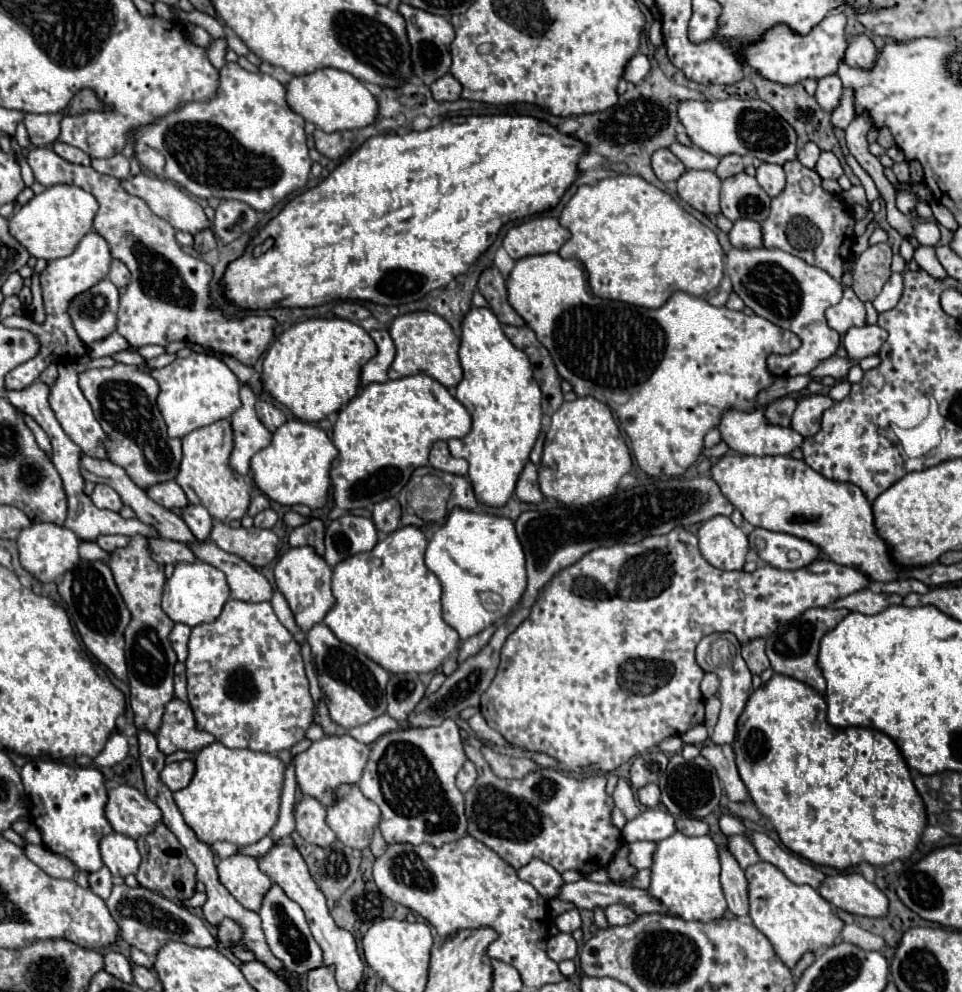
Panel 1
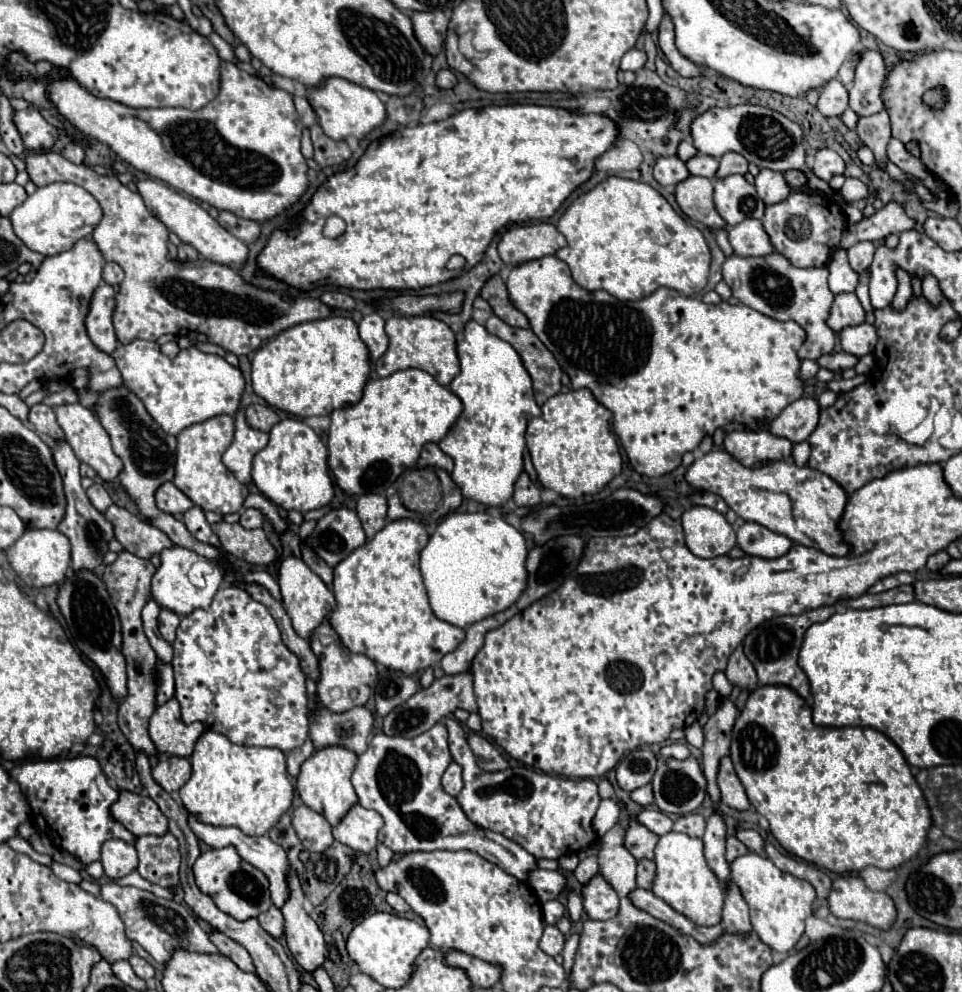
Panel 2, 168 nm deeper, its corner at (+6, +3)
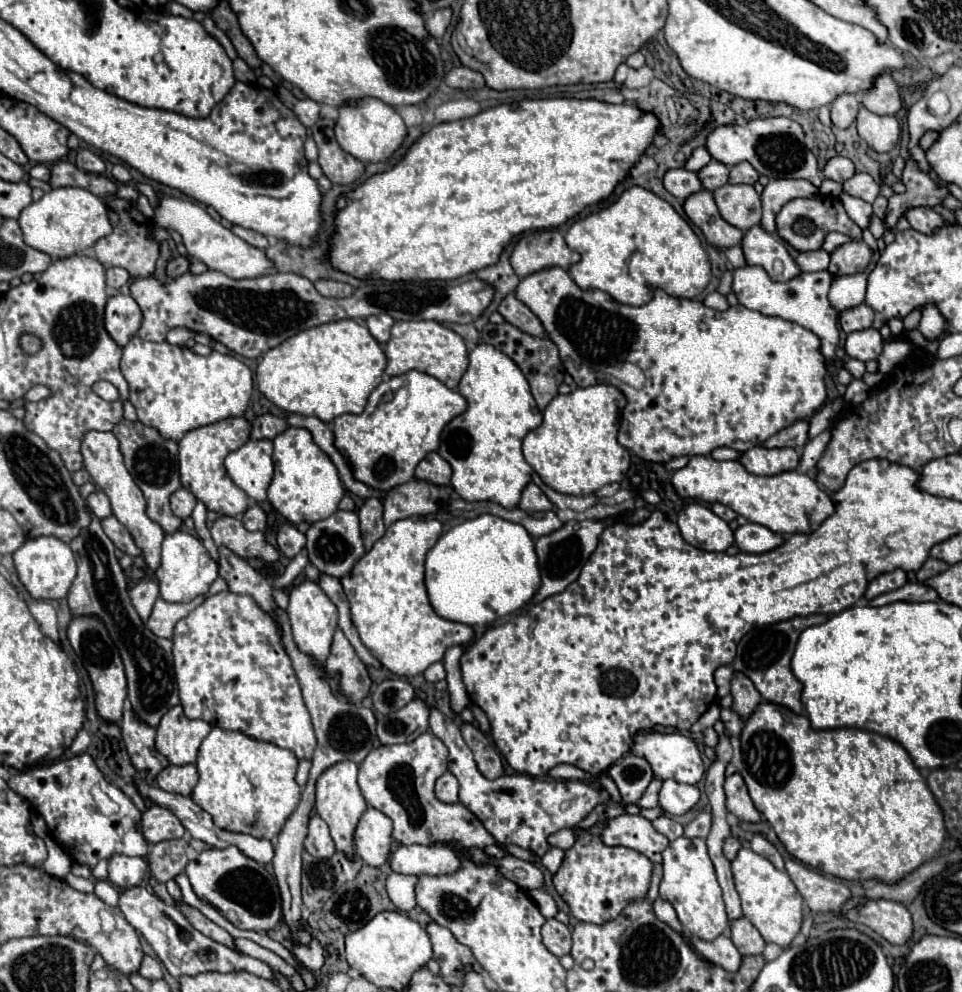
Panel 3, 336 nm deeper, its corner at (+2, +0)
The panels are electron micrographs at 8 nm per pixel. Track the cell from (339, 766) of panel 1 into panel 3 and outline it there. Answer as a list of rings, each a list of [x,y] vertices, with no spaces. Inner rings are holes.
[[[350,760],[338,762],[334,766],[330,766],[316,784],[316,812],[318,816],[328,824],[332,840],[336,844],[336,850],[342,852],[348,860],[354,858],[354,830],[356,824],[360,820],[360,816],[364,814],[364,810],[368,808],[358,782],[356,782],[356,774],[358,774],[358,766]]]

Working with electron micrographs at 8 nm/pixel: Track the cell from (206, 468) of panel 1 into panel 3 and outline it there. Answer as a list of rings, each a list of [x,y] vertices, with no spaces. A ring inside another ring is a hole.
[[[240,418],[220,420],[196,430],[190,430],[180,442],[180,478],[182,486],[188,488],[198,500],[206,504],[208,510],[224,514],[224,516],[238,516],[248,508],[248,496],[230,480],[224,468],[224,458],[238,450],[250,438],[250,422]]]

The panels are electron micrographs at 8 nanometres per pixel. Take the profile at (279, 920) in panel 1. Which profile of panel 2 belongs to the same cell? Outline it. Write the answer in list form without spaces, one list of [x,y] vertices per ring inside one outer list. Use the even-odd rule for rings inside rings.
[[[272,905],[268,911],[264,911],[262,915],[258,915],[258,921],[260,921],[262,929],[270,937],[280,939],[284,935],[284,915],[282,915],[282,911],[276,905]]]

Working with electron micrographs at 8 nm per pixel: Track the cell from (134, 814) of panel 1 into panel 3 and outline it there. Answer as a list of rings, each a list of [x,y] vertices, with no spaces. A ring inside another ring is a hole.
[[[152,806],[142,814],[140,830],[150,844],[158,844],[170,838],[182,838],[186,832],[182,822],[168,808],[162,806]]]

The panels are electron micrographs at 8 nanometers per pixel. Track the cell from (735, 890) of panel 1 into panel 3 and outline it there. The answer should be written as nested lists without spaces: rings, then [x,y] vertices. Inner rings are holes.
[[[746,918],[734,920],[730,924],[730,938],[742,956],[758,956],[766,948],[764,938]]]

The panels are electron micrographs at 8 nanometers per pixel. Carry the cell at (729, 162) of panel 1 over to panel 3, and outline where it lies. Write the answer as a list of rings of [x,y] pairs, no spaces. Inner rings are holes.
[[[740,162],[730,168],[730,184],[756,184],[756,182],[758,172],[748,162]]]

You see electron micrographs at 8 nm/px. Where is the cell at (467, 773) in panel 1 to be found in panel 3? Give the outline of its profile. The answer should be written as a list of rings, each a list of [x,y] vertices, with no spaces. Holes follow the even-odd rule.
[[[446,772],[436,780],[434,792],[440,802],[454,804],[454,802],[458,802],[458,780],[450,772]]]

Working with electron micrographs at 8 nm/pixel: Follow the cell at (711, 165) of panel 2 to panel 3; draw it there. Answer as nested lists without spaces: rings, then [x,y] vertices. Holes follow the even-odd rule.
[[[710,162],[698,172],[698,178],[700,178],[700,182],[702,182],[702,186],[706,190],[714,192],[716,188],[720,188],[720,186],[724,186],[728,182],[728,174],[730,174],[730,168],[726,164]]]

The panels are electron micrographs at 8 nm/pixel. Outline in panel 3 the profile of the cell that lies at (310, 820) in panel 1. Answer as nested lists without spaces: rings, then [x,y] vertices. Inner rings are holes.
[[[312,816],[310,818],[310,826],[308,826],[308,836],[306,836],[304,848],[306,848],[306,852],[310,852],[316,858],[330,858],[336,852],[334,840],[330,838],[328,824],[320,816]]]

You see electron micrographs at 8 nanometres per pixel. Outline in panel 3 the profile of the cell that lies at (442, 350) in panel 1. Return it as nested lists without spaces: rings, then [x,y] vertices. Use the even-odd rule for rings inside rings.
[[[432,320],[430,322],[394,322],[384,354],[388,358],[386,376],[398,376],[410,370],[420,370],[438,378],[442,384],[446,384],[452,390],[458,388],[458,382],[462,380],[468,368],[468,350],[464,346],[462,336]]]

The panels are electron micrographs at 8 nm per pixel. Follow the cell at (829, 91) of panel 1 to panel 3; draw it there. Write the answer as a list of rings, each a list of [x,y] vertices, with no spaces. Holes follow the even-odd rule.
[[[842,94],[838,96],[832,106],[830,106],[830,112],[832,112],[832,122],[836,128],[848,128],[856,114],[858,114],[858,102],[856,102],[856,96],[852,94]]]

